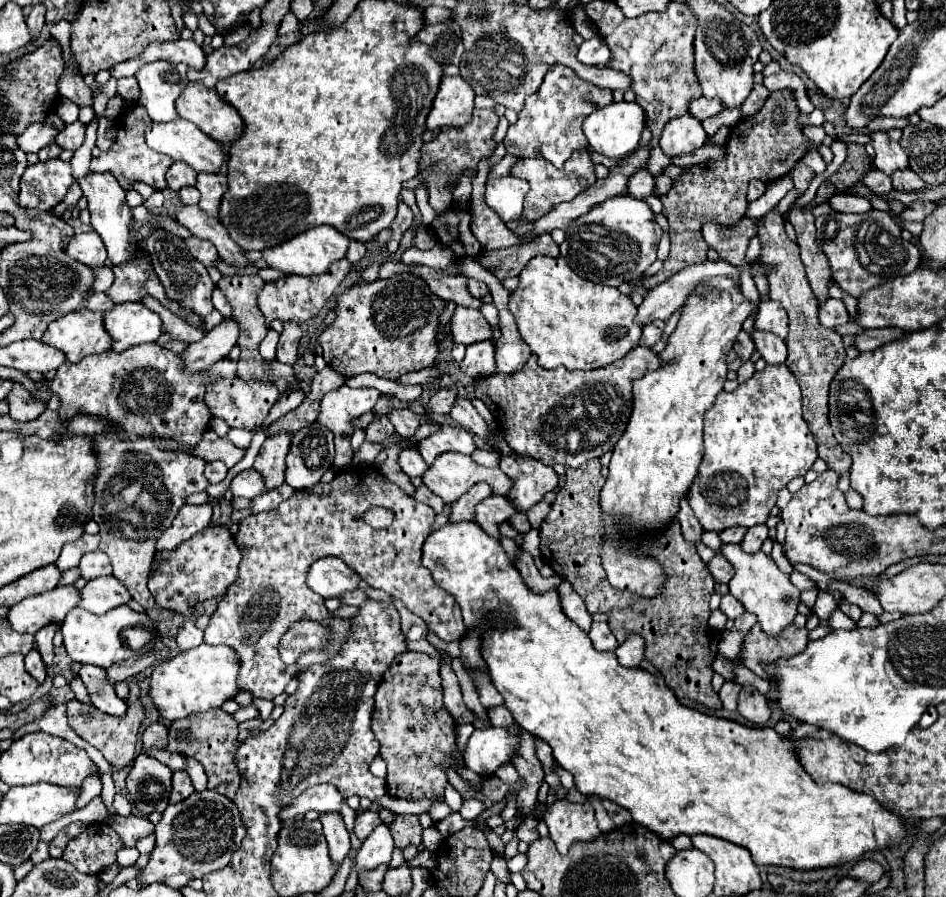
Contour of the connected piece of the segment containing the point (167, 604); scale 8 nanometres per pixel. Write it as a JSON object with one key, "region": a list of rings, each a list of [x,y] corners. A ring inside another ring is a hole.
{"region":[[[206,527],[202,533],[184,541],[178,549],[158,553],[156,559],[166,559],[166,561],[154,567],[148,581],[148,589],[152,591],[160,607],[172,609],[186,617],[186,623],[180,627],[180,633],[176,637],[178,649],[188,651],[192,647],[198,647],[202,643],[204,633],[198,627],[194,627],[192,605],[212,597],[222,597],[226,593],[226,589],[238,579],[238,563],[242,559],[240,549],[236,547],[226,527]]]}

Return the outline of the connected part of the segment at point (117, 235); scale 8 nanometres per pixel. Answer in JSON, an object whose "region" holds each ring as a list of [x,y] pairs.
{"region":[[[88,171],[84,177],[78,179],[78,185],[82,189],[82,195],[88,199],[88,209],[92,215],[92,227],[96,229],[96,233],[102,237],[106,249],[108,249],[108,257],[112,259],[114,265],[120,265],[124,261],[128,261],[138,245],[134,245],[130,241],[130,223],[132,223],[132,211],[126,205],[126,191],[120,187],[120,183],[114,179],[114,175],[110,173],[94,173]]]}

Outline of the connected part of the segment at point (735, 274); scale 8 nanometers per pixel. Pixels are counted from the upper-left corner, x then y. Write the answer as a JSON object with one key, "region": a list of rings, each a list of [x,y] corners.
{"region":[[[706,261],[702,265],[690,265],[682,271],[678,271],[674,277],[666,279],[664,283],[656,285],[654,289],[650,289],[642,301],[642,305],[638,307],[638,315],[636,321],[638,325],[648,325],[656,319],[666,321],[674,311],[678,311],[688,295],[704,281],[716,275],[726,275],[732,277],[736,283],[740,281],[740,271],[736,267],[732,267],[726,261]]]}

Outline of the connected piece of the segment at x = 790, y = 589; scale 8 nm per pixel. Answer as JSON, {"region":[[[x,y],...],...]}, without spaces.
{"region":[[[722,543],[718,553],[722,557],[726,557],[730,561],[730,565],[734,567],[734,577],[728,583],[730,593],[744,605],[744,609],[748,613],[754,613],[758,617],[758,623],[762,625],[762,629],[768,635],[778,635],[780,631],[784,631],[784,627],[794,621],[794,615],[796,615],[796,609],[800,603],[800,591],[790,583],[790,577],[776,567],[776,563],[770,555],[766,555],[762,551],[744,553],[740,543],[736,543],[736,545]]]}

